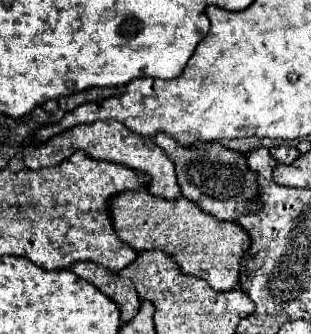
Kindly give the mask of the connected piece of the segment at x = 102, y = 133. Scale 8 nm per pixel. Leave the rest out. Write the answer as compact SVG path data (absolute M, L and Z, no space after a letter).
M98 120L92 124L80 124L70 130L60 132L54 138L48 138L44 142L26 142L24 144L24 164L30 170L38 170L44 166L56 166L62 160L70 158L70 152L74 152L74 150L84 150L88 156L92 156L96 160L110 160L110 162L146 172L152 178L152 182L148 184L148 190L150 190L150 194L154 194L158 198L176 200L180 196L180 186L176 182L174 164L170 162L170 158L166 158L162 148L158 148L152 138L142 138L140 134L134 134L132 130L128 130L124 124L120 124L116 120L106 120L106 122Z

